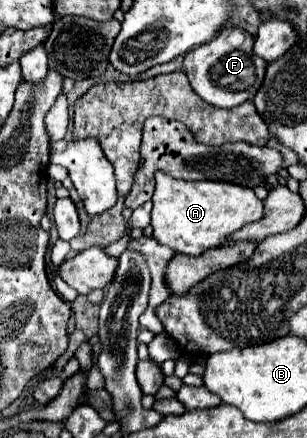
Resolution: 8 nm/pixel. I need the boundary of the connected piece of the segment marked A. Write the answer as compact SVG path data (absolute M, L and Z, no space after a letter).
M163 172L155 174L155 180L157 184L151 214L153 236L159 244L169 246L179 254L199 256L209 248L225 244L229 236L241 230L245 224L263 218L263 202L251 188L211 180L185 182L175 180Z

